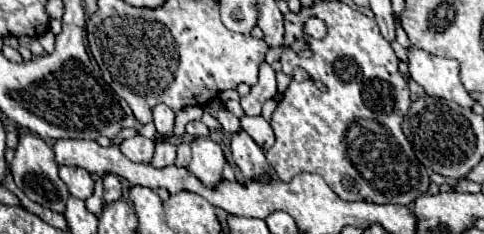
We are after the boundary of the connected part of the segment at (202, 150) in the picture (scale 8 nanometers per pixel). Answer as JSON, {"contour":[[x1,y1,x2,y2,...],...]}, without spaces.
{"contour":[[195,138,191,142,191,152,193,158,187,170,207,188,215,188,223,180,223,166,227,162,221,146,211,138]]}

